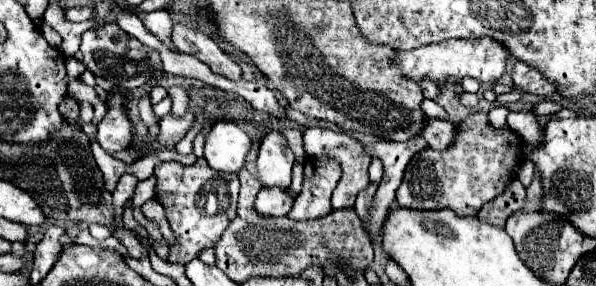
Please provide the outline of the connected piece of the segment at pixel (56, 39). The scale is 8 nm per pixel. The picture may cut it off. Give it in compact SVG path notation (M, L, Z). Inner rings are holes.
M42 22L42 26L40 26L40 30L42 30L42 36L48 40L48 44L50 46L54 46L54 48L60 48L60 44L62 44L62 36L50 26L50 24L46 24L46 22Z

